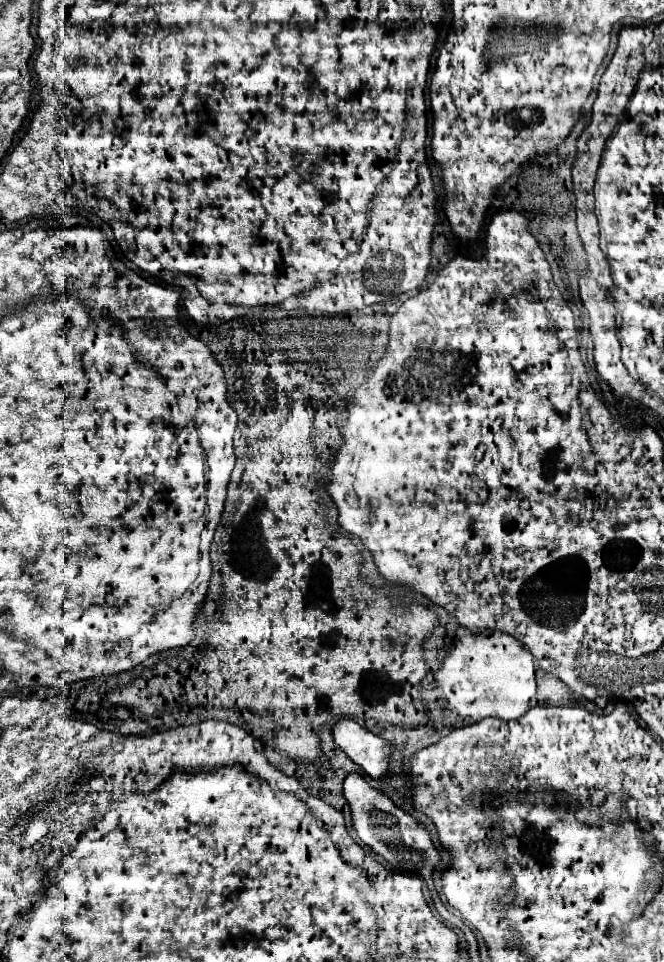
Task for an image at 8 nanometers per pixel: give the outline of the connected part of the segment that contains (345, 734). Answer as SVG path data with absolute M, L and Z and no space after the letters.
M341 721L333 727L335 743L349 755L353 763L357 763L369 777L383 779L389 773L389 757L393 753L393 745L363 729L355 721Z

